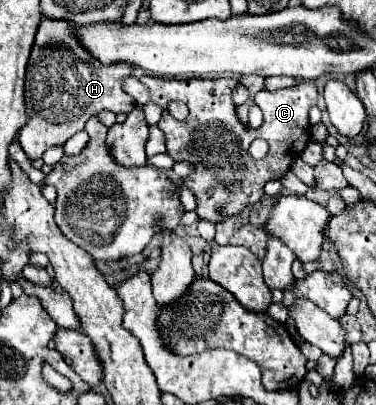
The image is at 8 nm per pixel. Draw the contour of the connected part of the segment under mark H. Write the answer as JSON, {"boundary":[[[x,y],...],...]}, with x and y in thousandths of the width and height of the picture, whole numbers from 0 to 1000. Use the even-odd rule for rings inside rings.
{"boundary":[[[112,49],[85,114],[64,217],[74,301],[48,326],[48,351],[80,395],[112,390],[133,360],[165,360],[207,321],[223,321],[234,291],[266,272],[340,281],[356,267],[351,237],[340,237],[319,207],[356,168],[340,168],[340,158],[261,158],[191,99],[191,69],[202,64],[154,49]]]}

